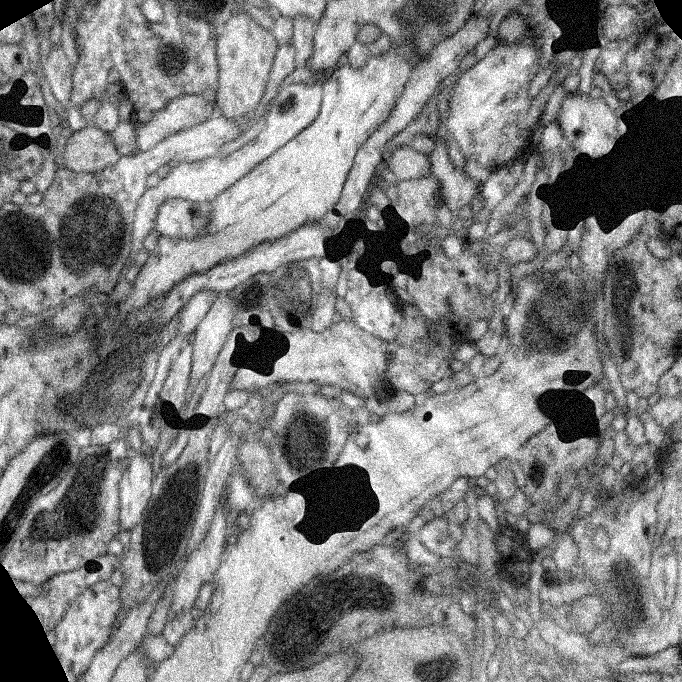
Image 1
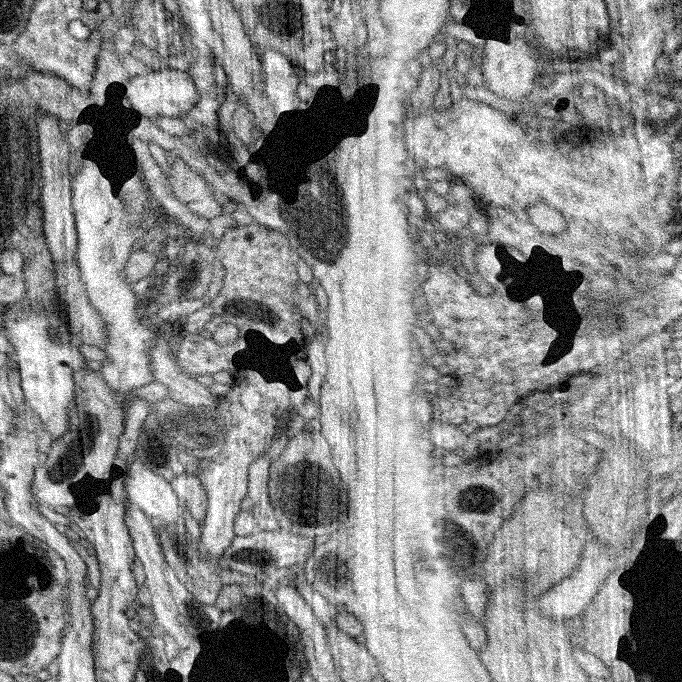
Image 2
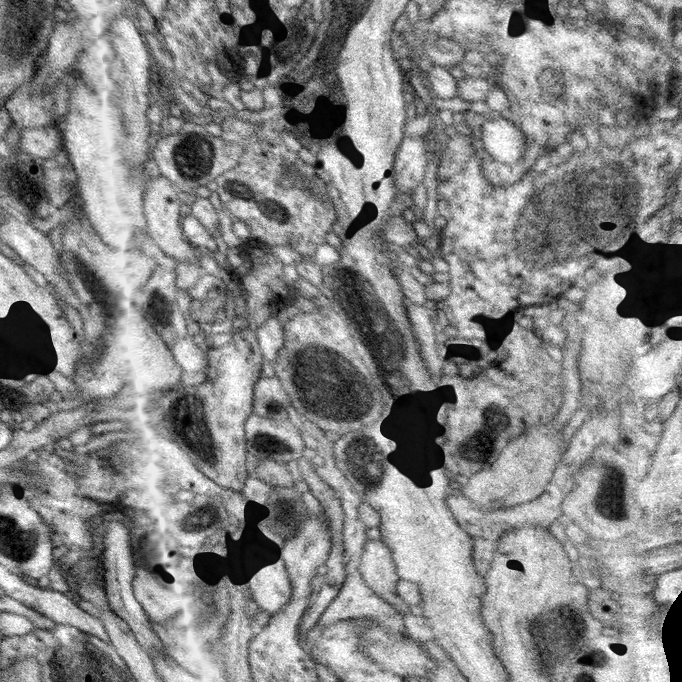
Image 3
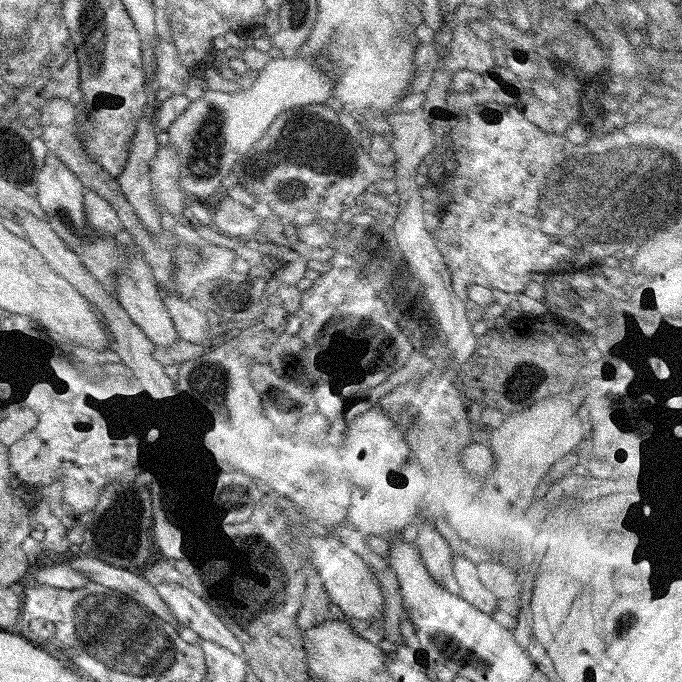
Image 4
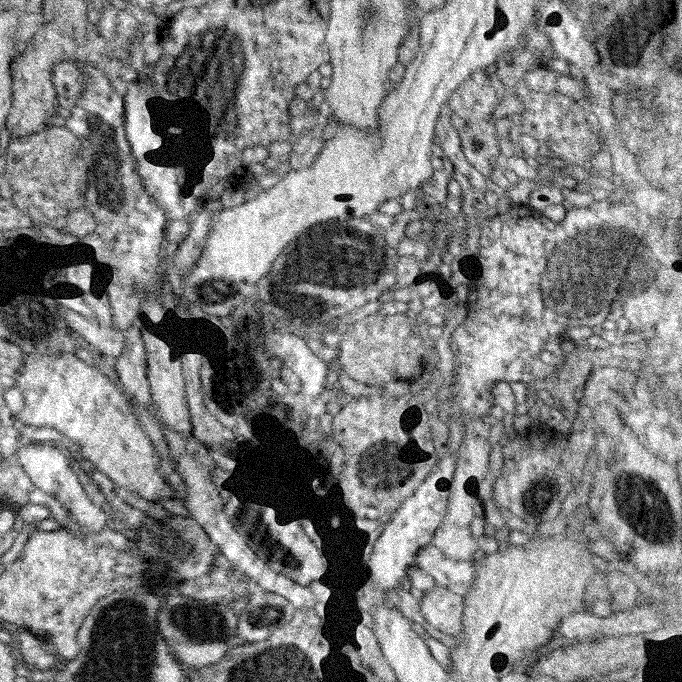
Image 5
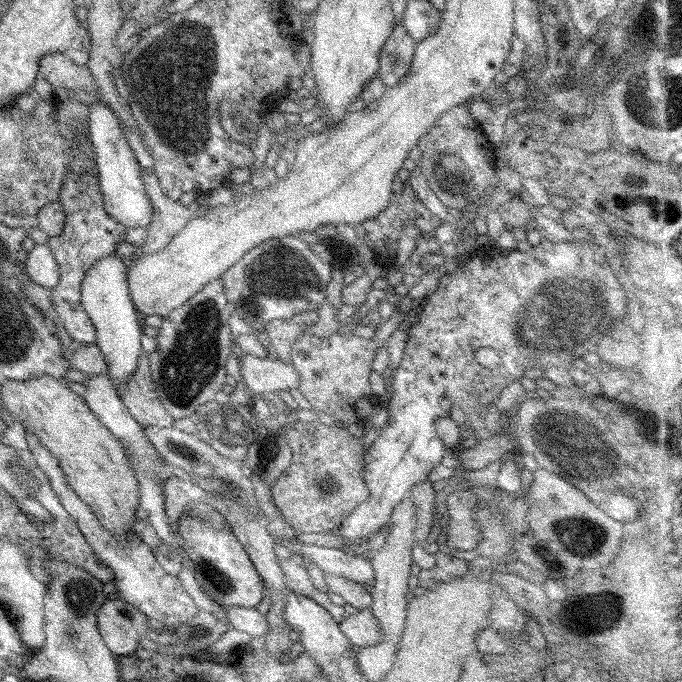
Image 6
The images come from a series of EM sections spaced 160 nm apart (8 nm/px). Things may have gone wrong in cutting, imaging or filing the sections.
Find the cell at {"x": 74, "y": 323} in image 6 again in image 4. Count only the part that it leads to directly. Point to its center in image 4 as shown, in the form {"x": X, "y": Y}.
{"x": 108, "y": 48}

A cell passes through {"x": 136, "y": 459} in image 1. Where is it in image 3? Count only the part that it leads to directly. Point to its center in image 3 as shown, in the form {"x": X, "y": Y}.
{"x": 268, "y": 585}

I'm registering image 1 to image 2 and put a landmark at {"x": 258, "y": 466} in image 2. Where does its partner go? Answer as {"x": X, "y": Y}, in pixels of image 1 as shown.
{"x": 297, "y": 373}

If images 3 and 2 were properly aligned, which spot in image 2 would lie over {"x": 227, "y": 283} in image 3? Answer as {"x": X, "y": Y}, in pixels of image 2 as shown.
{"x": 219, "y": 409}

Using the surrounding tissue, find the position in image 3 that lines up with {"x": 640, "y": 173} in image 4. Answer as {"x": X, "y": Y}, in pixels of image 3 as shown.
{"x": 595, "y": 185}

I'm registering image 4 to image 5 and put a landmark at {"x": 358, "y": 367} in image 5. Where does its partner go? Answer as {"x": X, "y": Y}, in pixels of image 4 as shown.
{"x": 320, "y": 250}

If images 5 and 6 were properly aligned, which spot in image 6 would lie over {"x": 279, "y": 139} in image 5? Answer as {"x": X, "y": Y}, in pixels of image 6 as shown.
{"x": 249, "y": 149}

